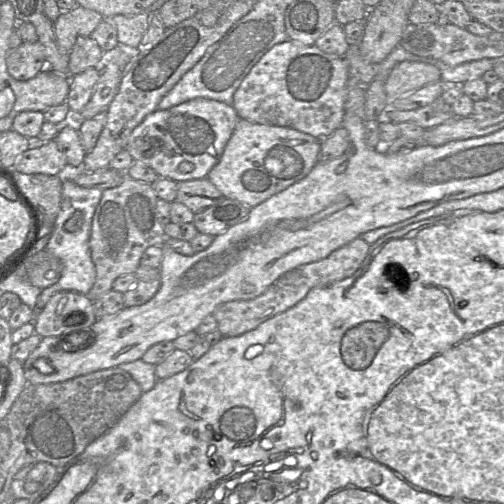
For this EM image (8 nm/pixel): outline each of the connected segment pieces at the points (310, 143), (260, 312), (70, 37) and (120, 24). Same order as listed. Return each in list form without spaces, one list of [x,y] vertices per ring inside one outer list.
[[[239,119],[207,178],[223,194],[253,208],[300,181],[320,160],[321,140],[302,131]]]
[[[361,237],[356,238],[324,259],[303,264],[286,272],[256,298],[219,304],[212,313],[217,321],[217,329],[224,337],[233,337],[256,328],[264,321],[296,305],[312,288],[341,281],[355,274],[364,262],[368,250],[369,244]]]
[[[79,5],[69,11],[60,11],[53,26],[60,52],[69,54],[77,37],[89,37],[103,19],[100,13]]]
[[[142,12],[137,15],[115,15],[111,19],[117,29],[118,42],[129,50],[137,50],[141,46],[141,40],[146,33],[150,14]]]

